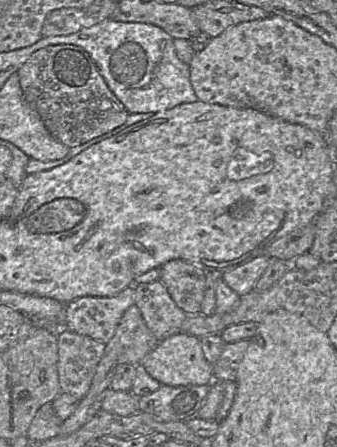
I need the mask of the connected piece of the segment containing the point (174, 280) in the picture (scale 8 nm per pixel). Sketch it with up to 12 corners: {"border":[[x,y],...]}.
{"border":[[183,259],[159,280],[187,315],[202,313],[205,269]]}

